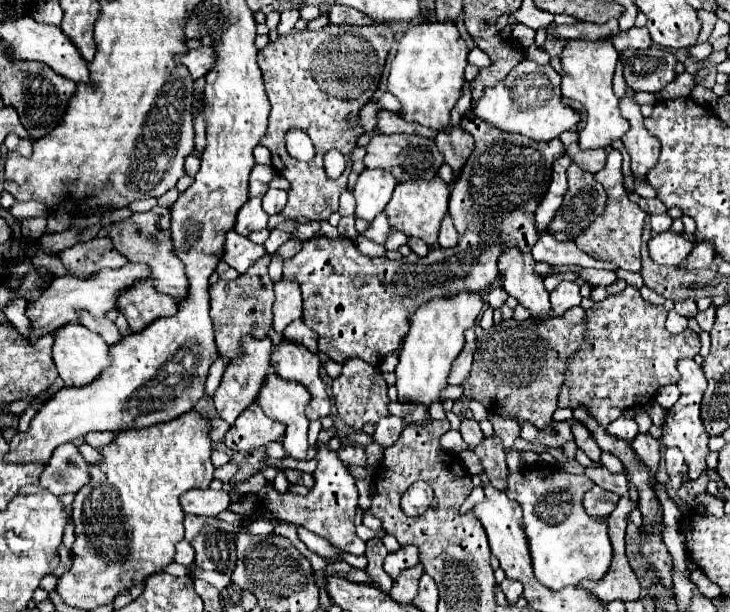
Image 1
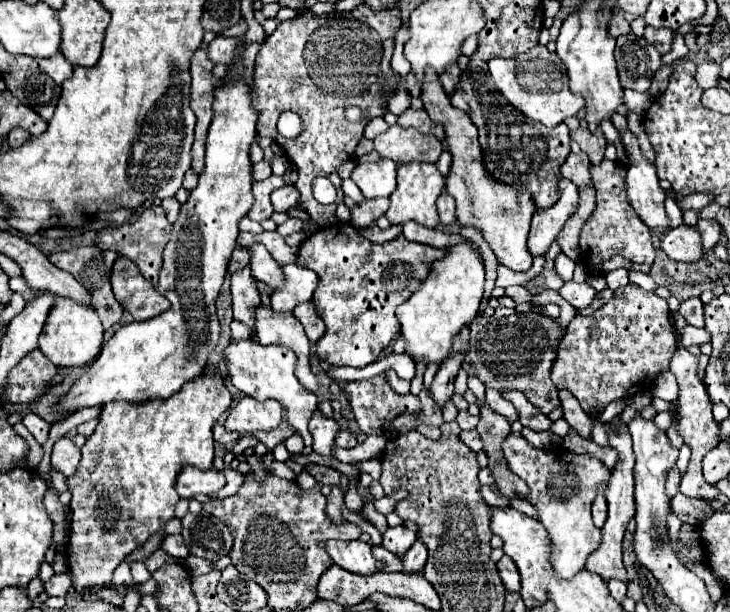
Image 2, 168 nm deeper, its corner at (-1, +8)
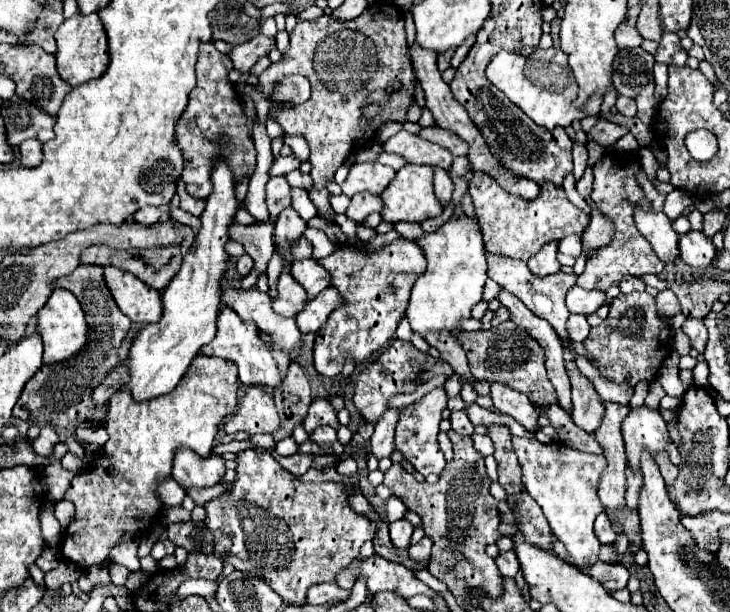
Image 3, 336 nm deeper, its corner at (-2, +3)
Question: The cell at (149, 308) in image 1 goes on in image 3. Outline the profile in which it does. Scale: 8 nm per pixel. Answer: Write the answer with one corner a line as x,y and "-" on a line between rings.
104,267
104,281
106,281
116,305
120,307
120,311
124,315
130,317
132,323
156,323
156,321
160,321
160,317
162,317
162,299
160,299
156,289
148,287
138,277
134,277
132,273
126,273
122,269
118,271
116,267

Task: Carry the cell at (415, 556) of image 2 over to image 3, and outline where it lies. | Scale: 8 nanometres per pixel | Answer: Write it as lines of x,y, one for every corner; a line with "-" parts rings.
424,537
420,543
412,545
408,551
410,551
410,557
414,561
420,561
420,563
426,563
430,559
430,549
432,549
432,541
428,537

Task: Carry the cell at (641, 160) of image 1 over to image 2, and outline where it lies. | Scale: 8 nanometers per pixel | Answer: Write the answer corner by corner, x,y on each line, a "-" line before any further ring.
631,130
619,132
621,142
629,156
629,168
627,168
627,198
639,218
649,228
663,228
667,230
667,216
665,216
665,192
659,186
657,168
655,162
647,160
641,152
639,138

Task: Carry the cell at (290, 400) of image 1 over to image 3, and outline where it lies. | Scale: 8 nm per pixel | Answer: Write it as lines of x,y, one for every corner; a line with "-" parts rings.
230,307
220,309
218,319
216,319
216,337
214,337
214,341
210,341
210,345
212,345
212,349
204,347
204,349
200,349
200,353
234,361
238,365
242,385
246,385
246,387
250,387
250,385
280,387
278,367
270,355
270,349
266,349
264,343
260,341
256,325
252,325
252,321
242,321
234,309
230,309

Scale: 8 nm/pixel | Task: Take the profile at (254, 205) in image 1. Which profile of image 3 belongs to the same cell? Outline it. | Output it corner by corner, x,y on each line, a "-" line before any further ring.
270,177
266,185
266,203
272,219
292,205
292,187
288,185
286,177

